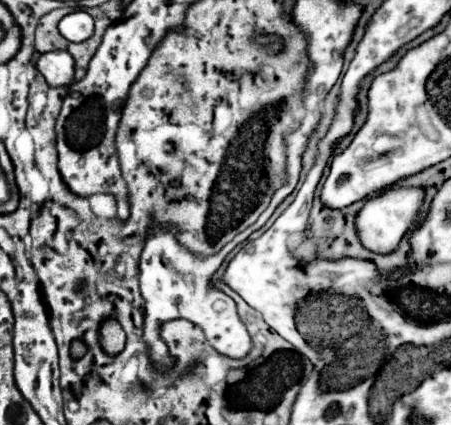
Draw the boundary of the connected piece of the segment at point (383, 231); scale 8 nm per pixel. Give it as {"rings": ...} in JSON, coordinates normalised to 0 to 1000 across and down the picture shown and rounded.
{"rings":[[[907,440],[907,445],[863,445],[827,468],[818,468],[805,492],[792,506],[787,534],[796,548],[800,572],[831,591],[831,595],[867,595],[880,586],[885,567],[894,562],[898,548],[916,539],[916,520],[925,511],[925,496],[938,478],[938,445],[929,440]]]}

